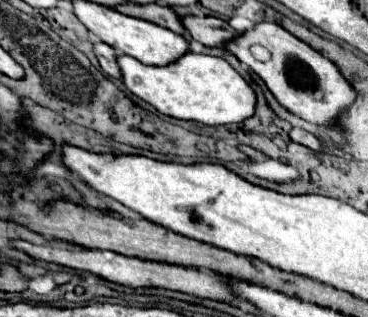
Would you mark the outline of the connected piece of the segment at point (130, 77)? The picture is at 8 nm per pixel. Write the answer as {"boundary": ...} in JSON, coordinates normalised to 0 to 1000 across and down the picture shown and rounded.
{"boundary":[[[508,167],[454,211],[405,211],[361,180],[334,174],[323,180],[323,211],[334,224],[340,274],[443,363],[584,401],[655,388],[693,356],[693,287],[601,180]]]}

